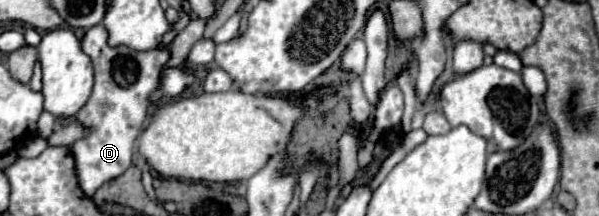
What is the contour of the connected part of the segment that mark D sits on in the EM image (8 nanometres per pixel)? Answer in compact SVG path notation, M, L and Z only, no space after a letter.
M102 24L86 30L82 36L82 50L92 58L94 88L88 104L78 112L76 120L90 128L90 134L72 144L76 158L78 184L86 196L92 196L106 180L114 180L126 172L134 160L134 142L142 130L148 112L148 96L160 88L160 70L170 58L166 48L136 52L126 46L110 48L108 32Z

